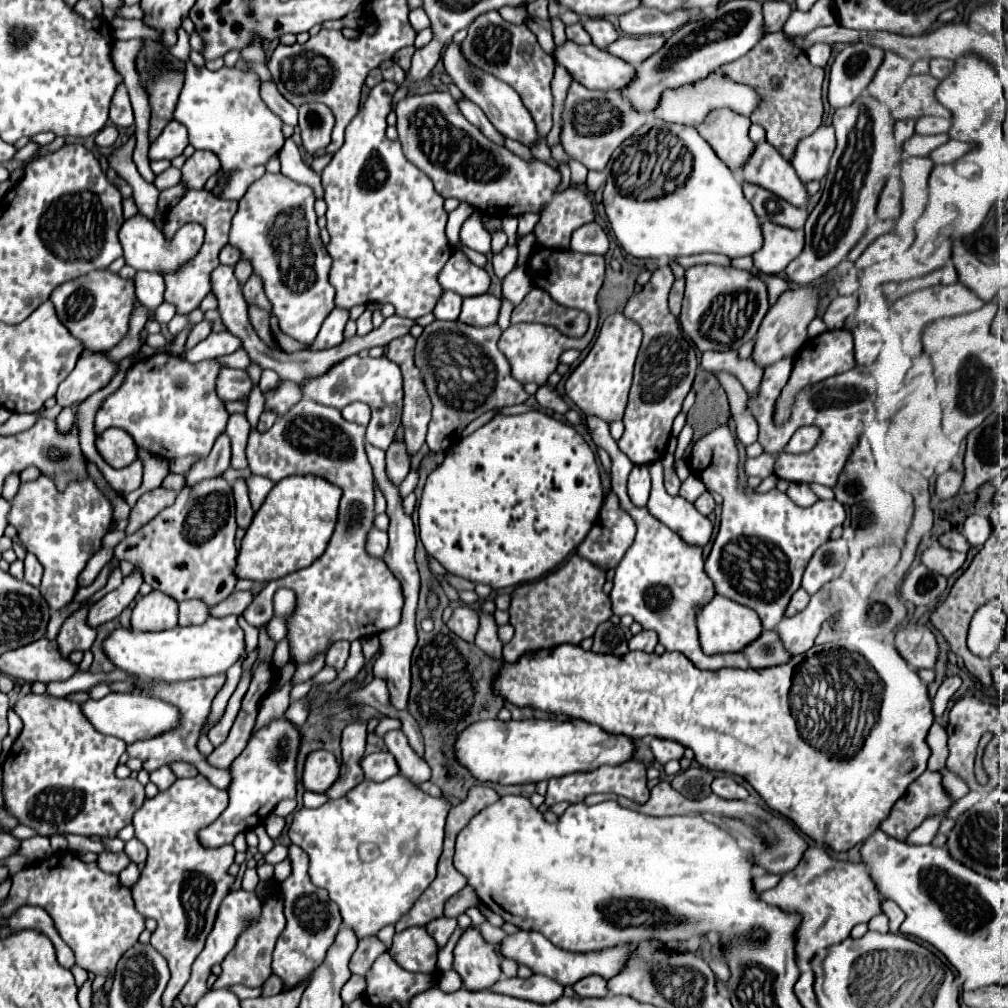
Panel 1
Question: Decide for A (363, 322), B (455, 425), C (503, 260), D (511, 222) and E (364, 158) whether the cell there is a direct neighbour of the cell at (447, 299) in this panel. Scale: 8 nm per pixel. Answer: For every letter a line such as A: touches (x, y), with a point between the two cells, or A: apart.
A: apart
B: touches (447, 319)
C: apart
D: apart
E: touches (437, 301)

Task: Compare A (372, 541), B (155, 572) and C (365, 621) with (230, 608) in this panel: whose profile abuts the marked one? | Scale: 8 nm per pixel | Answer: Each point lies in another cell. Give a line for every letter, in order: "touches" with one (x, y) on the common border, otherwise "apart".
A: apart
B: touches (223, 599)
C: touches (248, 604)

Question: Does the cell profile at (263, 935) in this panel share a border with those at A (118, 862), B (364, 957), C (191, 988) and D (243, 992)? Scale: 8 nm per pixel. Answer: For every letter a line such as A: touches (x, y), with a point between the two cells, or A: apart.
A: apart
B: apart
C: touches (242, 929)
D: touches (244, 985)

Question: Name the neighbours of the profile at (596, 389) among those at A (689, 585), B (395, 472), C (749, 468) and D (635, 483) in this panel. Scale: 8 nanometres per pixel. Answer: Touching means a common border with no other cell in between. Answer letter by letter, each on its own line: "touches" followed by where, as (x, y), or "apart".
A: touches (599, 418)
B: apart
C: apart
D: apart

